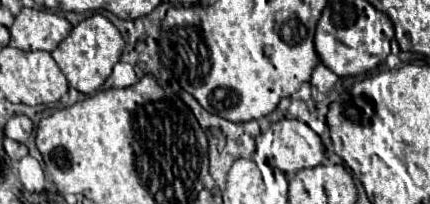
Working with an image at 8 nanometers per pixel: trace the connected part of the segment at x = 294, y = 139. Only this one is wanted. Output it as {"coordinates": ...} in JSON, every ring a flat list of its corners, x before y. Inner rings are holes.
{"coordinates":[[284,118,272,124,272,130,272,160,282,172,314,168,324,160,324,144,308,124]]}

